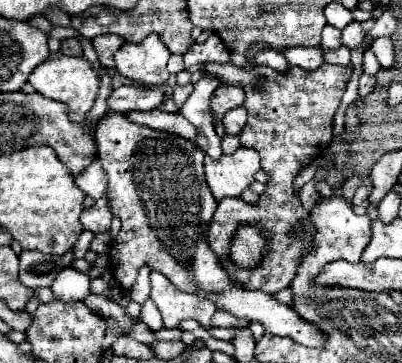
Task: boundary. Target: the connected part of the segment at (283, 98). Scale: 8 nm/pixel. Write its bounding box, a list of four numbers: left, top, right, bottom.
[204,64,354,294]

